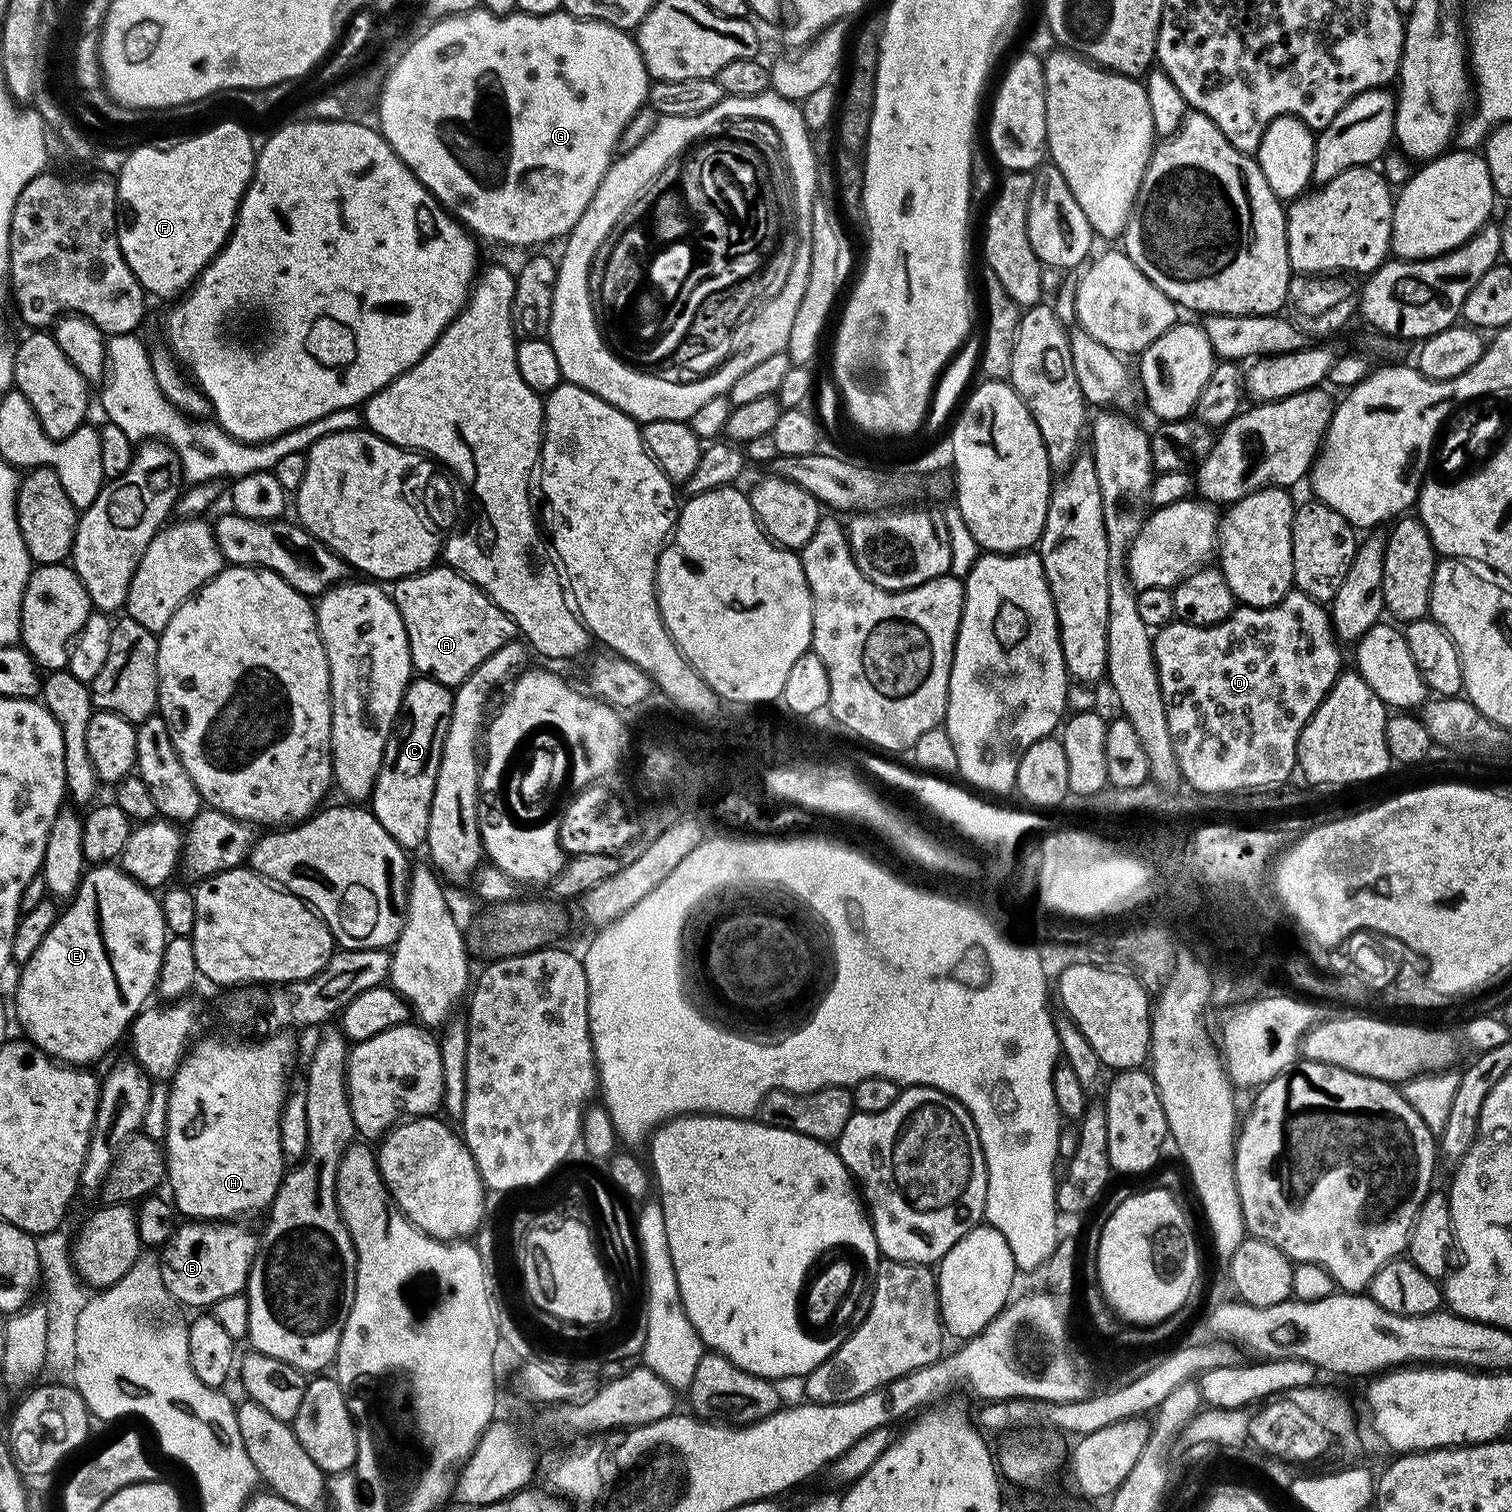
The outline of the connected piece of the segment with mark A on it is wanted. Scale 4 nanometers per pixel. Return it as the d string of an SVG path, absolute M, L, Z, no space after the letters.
M433 566L412 576L403 576L391 585L390 595L406 626L413 669L421 677L445 684L449 690L463 683L484 659L490 658L495 651L513 639L514 625L511 617L488 597L487 592L453 568Z

